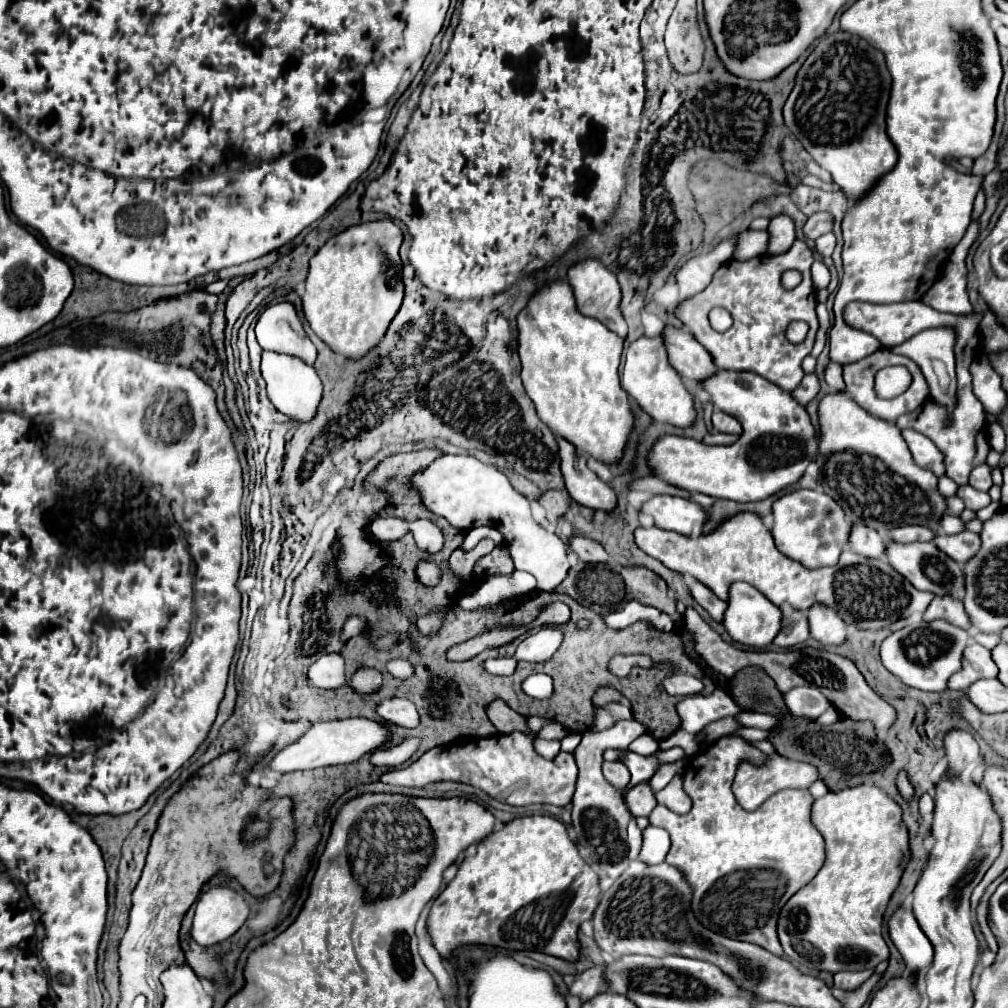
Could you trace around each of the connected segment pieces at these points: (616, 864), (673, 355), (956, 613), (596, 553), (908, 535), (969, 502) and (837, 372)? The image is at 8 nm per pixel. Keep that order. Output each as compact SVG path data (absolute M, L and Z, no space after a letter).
M634 718L622 720L602 732L586 732L582 736L582 742L574 750L580 774L578 774L578 784L576 784L576 792L572 798L572 804L574 804L572 826L578 834L578 844L582 844L582 848L588 854L588 864L594 870L604 872L612 880L616 880L630 864L628 844L626 844L626 828L628 828L628 822L632 816L626 806L626 792L630 788L626 786L626 788L618 790L610 782L606 782L606 778L600 772L600 756L604 754L606 748L628 746L632 740L636 740L642 734L646 734L646 730L640 722L636 722Z
M666 326L662 338L668 352L668 362L678 374L700 382L716 372L712 356L694 340L692 334L674 326Z
M934 598L928 606L928 610L924 612L924 620L932 622L944 618L948 622L952 622L954 626L960 626L964 630L970 630L970 618L964 610L964 602L960 598Z
M572 538L570 548L580 556L580 560L596 565L596 562L608 562L608 554L601 544L586 538Z
M902 526L890 530L888 534L888 538L896 542L930 542L934 536L936 534L930 534L930 530L926 530L924 526Z
M968 484L958 486L956 496L958 496L958 498L962 498L962 500L964 500L964 504L966 504L966 508L970 508L970 510L974 510L974 512L978 512L980 508L984 508L984 506L988 506L988 504L990 504L990 496L988 496L988 492L974 490L974 488L972 488L972 486L968 486Z
M830 360L826 370L824 370L824 380L826 384L830 386L830 390L834 392L842 392L846 386L844 386L844 380L842 380L842 364Z

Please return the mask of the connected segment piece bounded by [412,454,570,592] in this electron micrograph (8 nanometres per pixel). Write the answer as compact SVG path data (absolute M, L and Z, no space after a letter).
M446 454L432 462L424 472L412 476L412 486L422 494L422 504L436 516L446 518L454 528L472 530L476 526L492 526L500 530L510 548L516 570L524 570L536 576L538 590L552 592L566 578L570 562L566 556L566 544L546 532L534 518L530 502L518 494L504 472L492 464L484 464L470 454Z

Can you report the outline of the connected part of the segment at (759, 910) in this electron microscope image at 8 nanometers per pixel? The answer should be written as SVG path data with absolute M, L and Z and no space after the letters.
M724 736L716 740L714 746L698 752L686 762L684 792L692 798L692 810L688 814L676 814L666 806L656 806L650 814L650 824L666 828L672 838L672 848L666 856L666 862L680 868L686 874L686 880L694 888L692 910L696 918L710 930L718 934L726 934L728 938L744 940L758 944L772 954L784 956L782 946L776 936L776 922L782 906L802 888L806 886L824 864L824 838L812 824L810 812L814 798L808 790L780 790L770 796L762 806L754 812L746 812L740 808L732 794L732 780L742 760L752 762L756 766L764 764L766 755L756 750L751 742L744 738Z

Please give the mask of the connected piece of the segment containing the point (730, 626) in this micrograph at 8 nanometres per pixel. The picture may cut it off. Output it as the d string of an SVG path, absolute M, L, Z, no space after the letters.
M734 582L728 590L728 608L726 608L722 624L736 642L754 646L754 648L764 648L772 644L772 640L780 632L782 612L778 606L768 602L768 598L762 592L758 592L754 586L750 586L748 582Z

